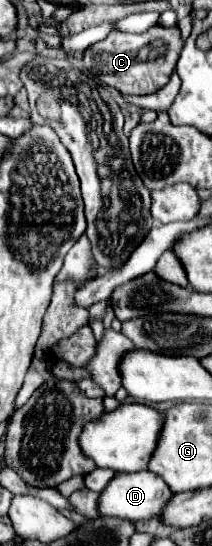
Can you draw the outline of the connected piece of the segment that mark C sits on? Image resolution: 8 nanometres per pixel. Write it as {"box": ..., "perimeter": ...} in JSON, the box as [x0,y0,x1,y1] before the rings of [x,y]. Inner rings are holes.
{"box":[83,25,183,95],"perimeter":[[[153,25],[145,33],[111,33],[83,51],[83,65],[121,95],[149,95],[169,83],[183,43],[179,27]]]}

